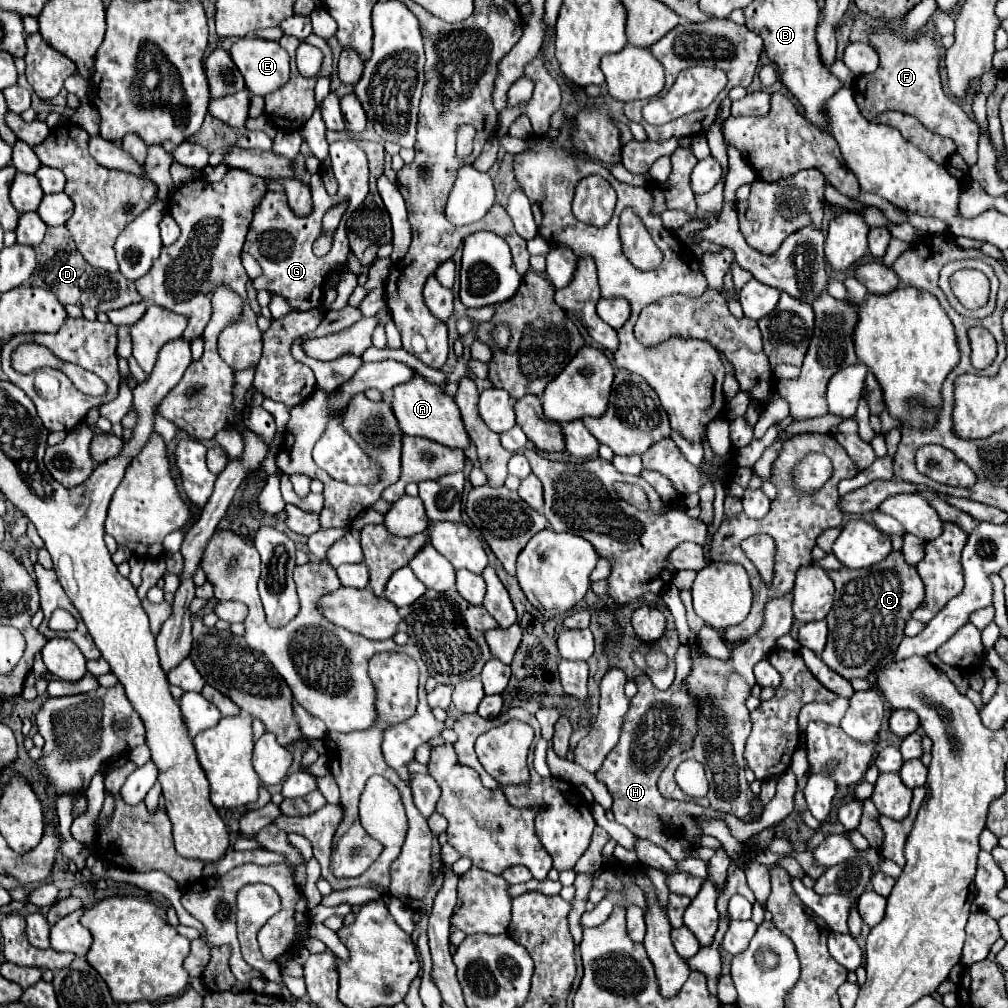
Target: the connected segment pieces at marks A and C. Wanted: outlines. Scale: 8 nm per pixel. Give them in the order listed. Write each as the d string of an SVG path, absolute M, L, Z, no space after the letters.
M415 372L415 376L411 380L407 380L407 384L397 384L393 388L391 398L393 398L391 408L393 408L393 414L395 414L403 434L423 436L423 438L447 444L451 448L461 448L461 450L465 450L469 446L469 436L463 428L459 408L457 408L455 400L443 392L443 386L431 384L421 374Z
M893 550L885 560L871 568L863 570L849 570L849 568L839 568L829 572L831 580L835 582L835 604L831 612L827 614L827 624L829 624L829 638L827 638L827 648L823 650L823 658L827 658L827 666L835 672L839 672L845 680L853 678L867 678L871 670L883 662L885 658L895 652L899 642L903 640L903 628L905 622L911 618L911 612L923 602L925 598L925 586L923 580L919 578L919 572L915 566L907 564L903 558L903 552Z

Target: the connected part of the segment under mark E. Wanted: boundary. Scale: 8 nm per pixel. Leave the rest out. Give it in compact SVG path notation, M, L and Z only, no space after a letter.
M245 36L231 48L233 62L253 94L267 96L289 82L289 56L277 42Z

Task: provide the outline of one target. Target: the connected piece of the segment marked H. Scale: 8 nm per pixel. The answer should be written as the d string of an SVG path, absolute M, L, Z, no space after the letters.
M693 644L679 646L677 656L675 656L675 660L677 660L675 682L671 684L671 688L667 688L663 692L657 690L645 674L639 674L635 678L635 684L639 690L637 690L635 698L631 700L629 710L623 718L619 742L605 758L601 770L595 774L601 782L607 784L607 788L613 796L615 822L627 826L635 836L643 836L643 838L649 838L651 842L659 844L661 848L667 850L667 854L673 860L685 860L691 856L691 850L701 848L703 826L699 822L699 816L703 816L705 820L721 818L729 826L731 836L737 838L739 842L745 842L751 838L749 832L743 828L743 820L739 820L731 814L721 814L721 812L703 808L699 804L697 804L697 810L693 812L691 804L675 804L673 800L663 798L657 790L657 780L659 780L659 774L663 772L663 768L669 764L671 758L679 756L681 752L685 752L693 746L693 738L697 732L699 712L697 712L695 702L691 700L691 694L685 684L685 678L689 676L691 666L693 666L691 652L693 652Z

